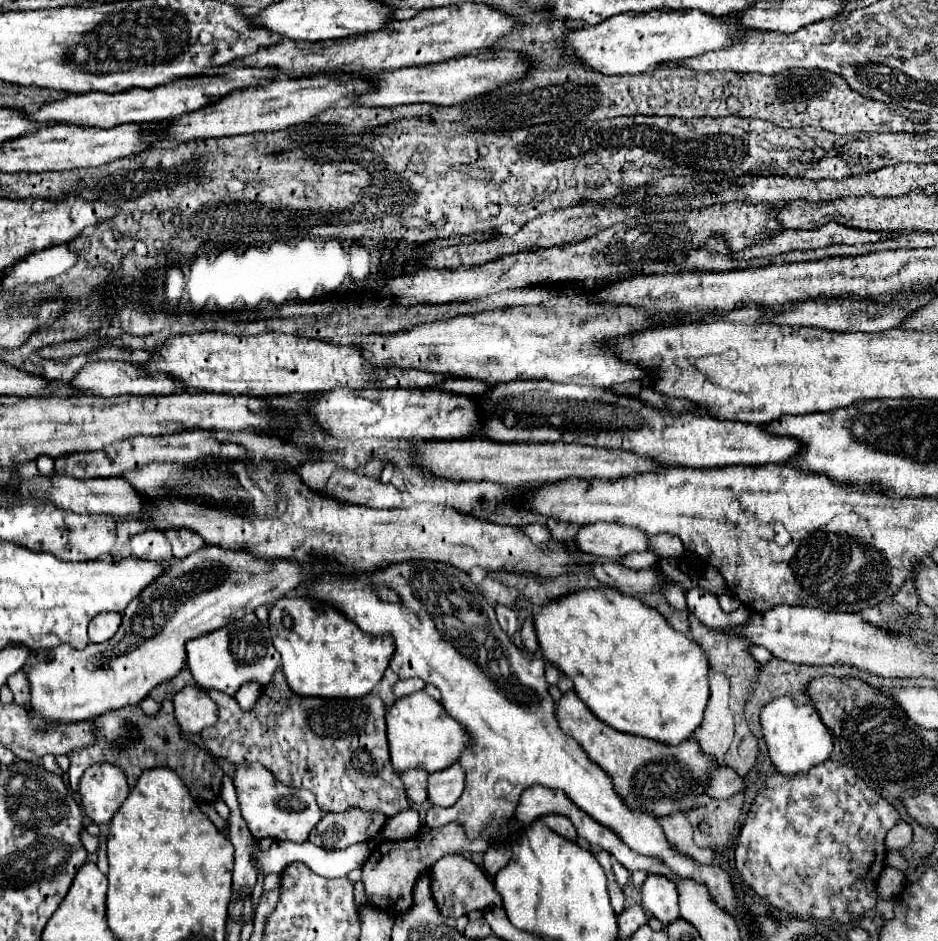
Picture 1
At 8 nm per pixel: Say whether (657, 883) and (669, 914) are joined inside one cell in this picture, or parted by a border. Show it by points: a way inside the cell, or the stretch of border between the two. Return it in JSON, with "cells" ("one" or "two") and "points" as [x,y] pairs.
{"cells":"one","points":[[661,913]]}

